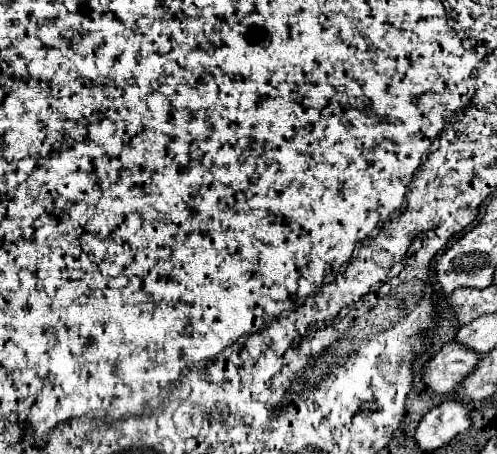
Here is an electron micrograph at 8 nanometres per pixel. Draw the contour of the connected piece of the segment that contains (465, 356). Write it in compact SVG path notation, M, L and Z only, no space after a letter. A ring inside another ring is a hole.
M449 342L425 364L421 380L433 392L447 394L475 368L479 358L481 356L477 352L463 348L457 342Z

